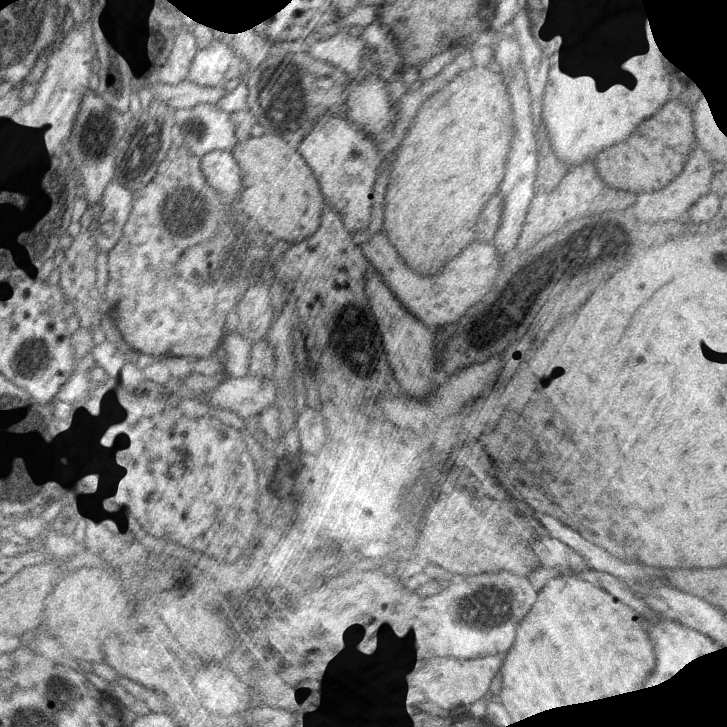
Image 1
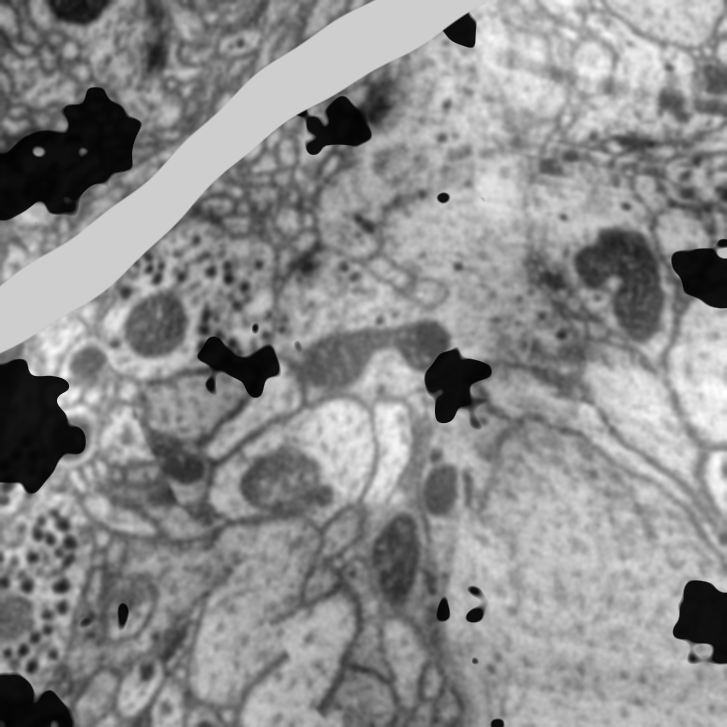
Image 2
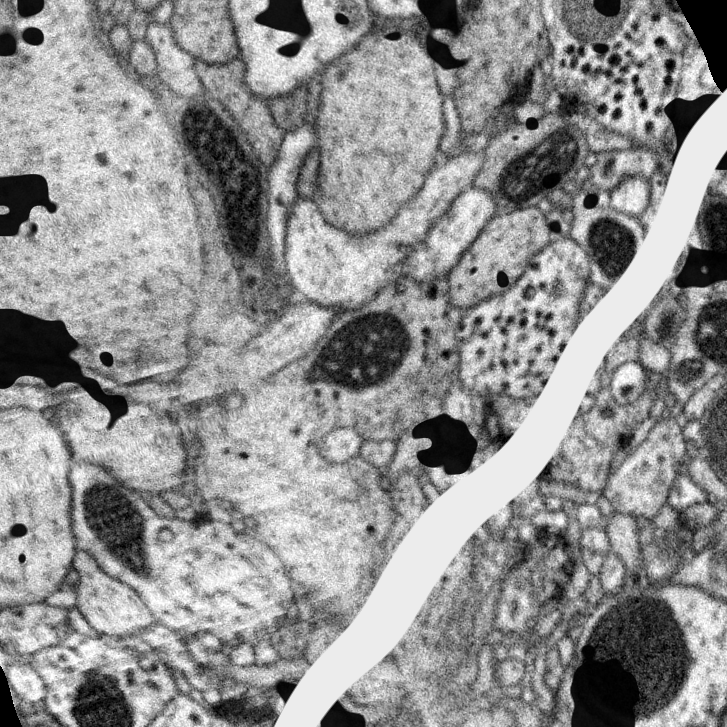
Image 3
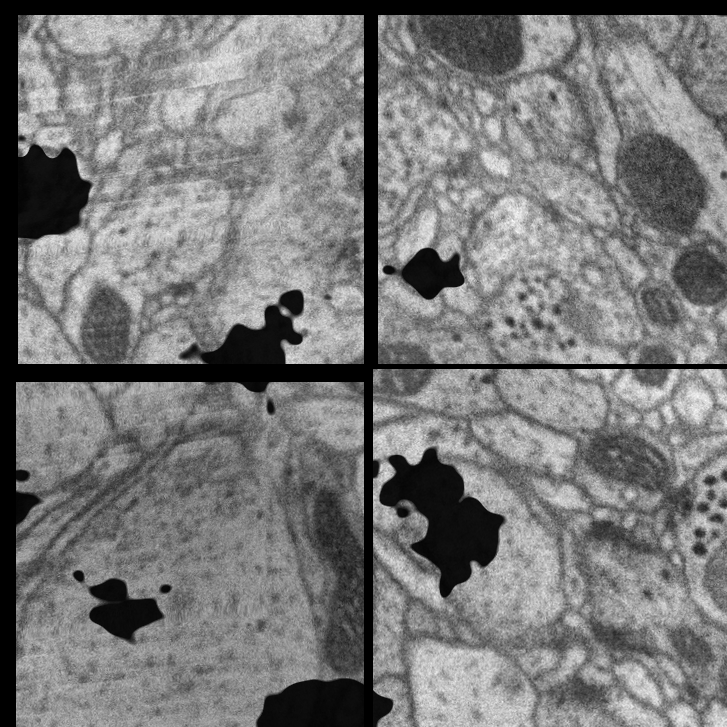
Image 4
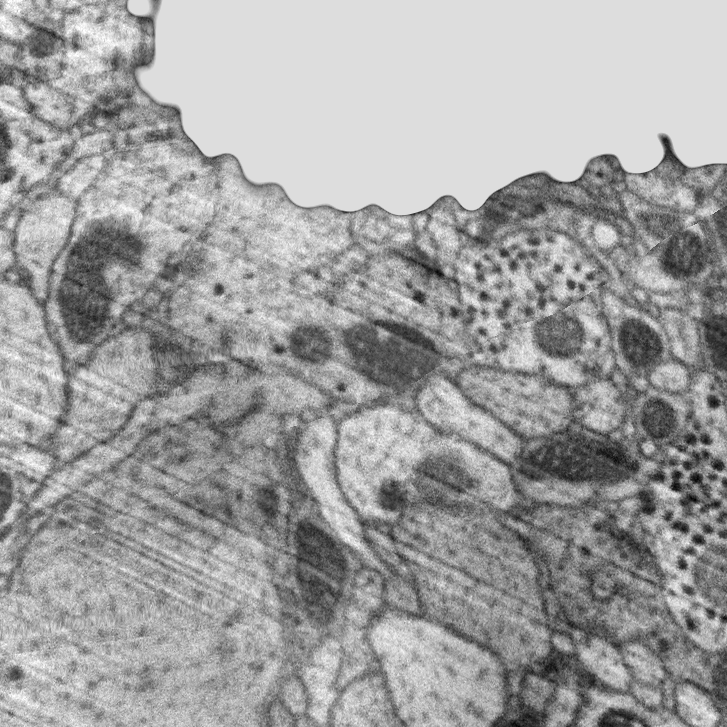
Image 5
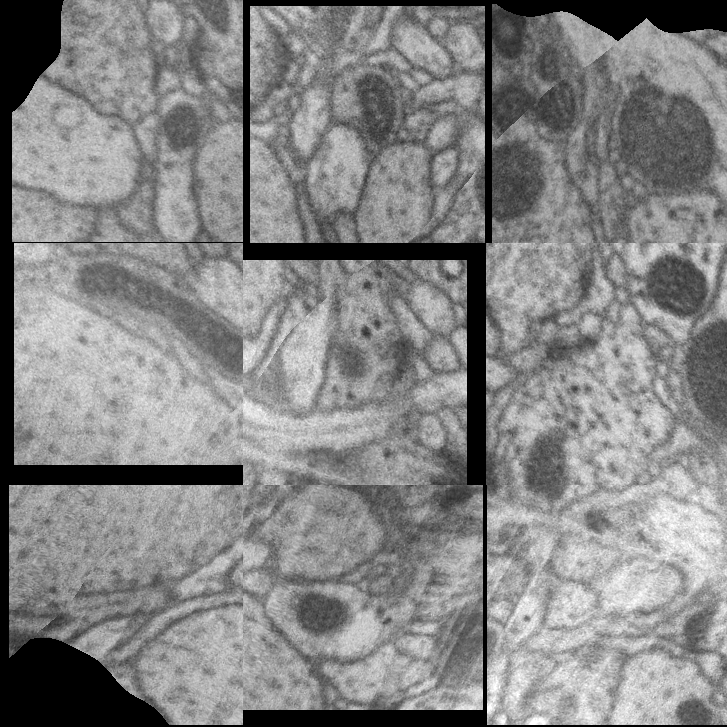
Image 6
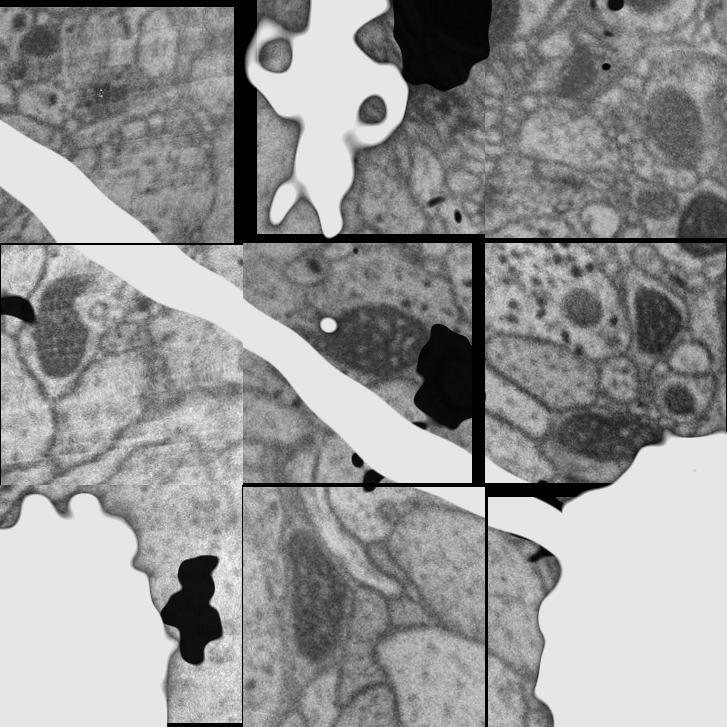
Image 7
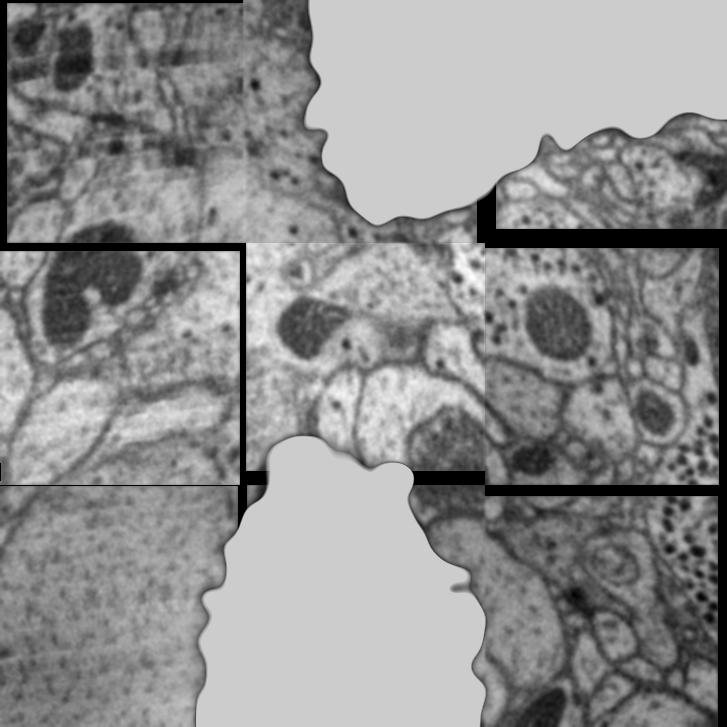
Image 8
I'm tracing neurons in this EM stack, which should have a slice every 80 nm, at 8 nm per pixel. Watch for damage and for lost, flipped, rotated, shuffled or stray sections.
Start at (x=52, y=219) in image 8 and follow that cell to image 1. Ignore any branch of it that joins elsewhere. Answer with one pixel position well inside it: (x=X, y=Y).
(x=453, y=685)

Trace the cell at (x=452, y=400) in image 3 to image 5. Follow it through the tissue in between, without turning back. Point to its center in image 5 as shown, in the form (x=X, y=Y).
(x=440, y=224)

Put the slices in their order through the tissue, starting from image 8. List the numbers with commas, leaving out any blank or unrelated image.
8, 2, 5, 7, 3, 4, 1, 6

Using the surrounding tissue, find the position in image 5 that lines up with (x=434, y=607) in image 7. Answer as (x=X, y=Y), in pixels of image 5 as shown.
(x=432, y=599)

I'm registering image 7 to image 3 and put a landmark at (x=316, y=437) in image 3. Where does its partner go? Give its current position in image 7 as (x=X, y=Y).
(x=294, y=284)

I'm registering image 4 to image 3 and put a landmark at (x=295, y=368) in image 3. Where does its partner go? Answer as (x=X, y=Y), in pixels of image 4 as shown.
(x=322, y=389)

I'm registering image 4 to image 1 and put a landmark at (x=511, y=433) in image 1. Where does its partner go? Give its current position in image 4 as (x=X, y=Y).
(x=238, y=467)

